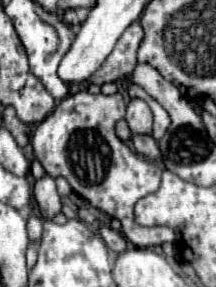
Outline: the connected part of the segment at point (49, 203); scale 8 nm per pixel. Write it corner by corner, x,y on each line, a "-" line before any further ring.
43,176
41,180
35,182
33,196
37,200
39,214
43,220
53,220
63,208
63,200
57,194
57,188
55,188
55,182
51,176

